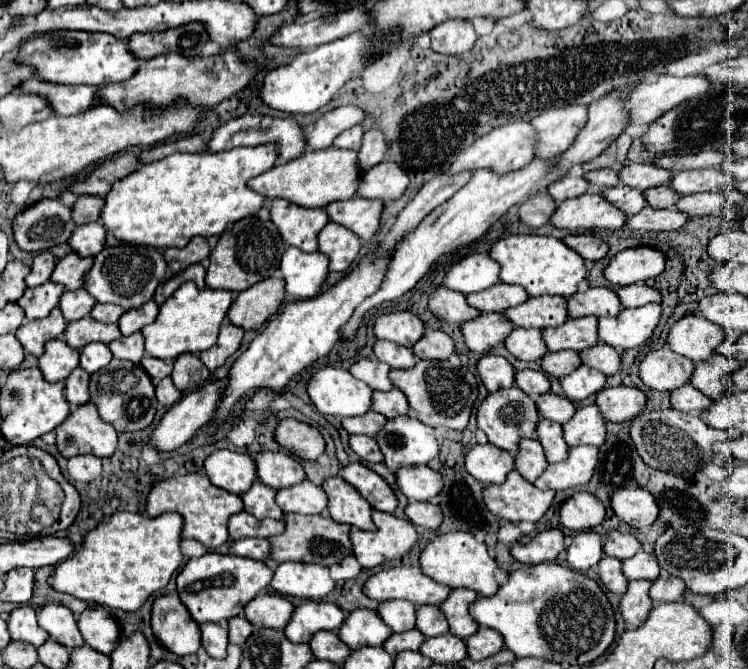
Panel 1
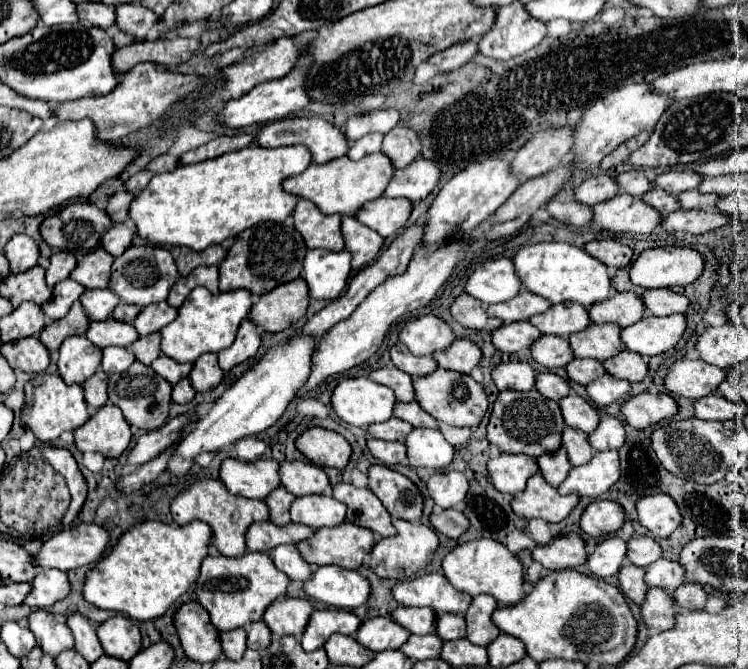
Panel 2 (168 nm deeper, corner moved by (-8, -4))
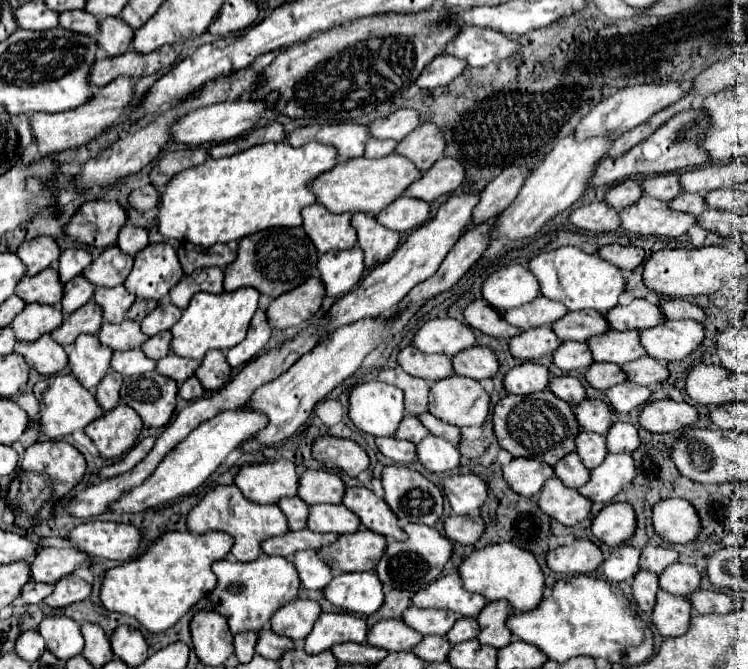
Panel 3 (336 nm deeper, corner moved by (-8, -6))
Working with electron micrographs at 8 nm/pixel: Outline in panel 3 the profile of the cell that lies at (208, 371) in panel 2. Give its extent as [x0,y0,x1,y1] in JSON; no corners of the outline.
[195,350,231,390]

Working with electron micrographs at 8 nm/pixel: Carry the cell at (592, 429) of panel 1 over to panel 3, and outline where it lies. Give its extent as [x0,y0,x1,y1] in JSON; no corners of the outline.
[607,422,639,452]

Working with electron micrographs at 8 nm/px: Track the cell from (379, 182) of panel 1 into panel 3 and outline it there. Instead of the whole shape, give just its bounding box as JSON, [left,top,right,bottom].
[407,158,465,202]

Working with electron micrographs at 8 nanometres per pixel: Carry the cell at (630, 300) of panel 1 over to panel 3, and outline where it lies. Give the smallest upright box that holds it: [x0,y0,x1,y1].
[661,298,707,322]

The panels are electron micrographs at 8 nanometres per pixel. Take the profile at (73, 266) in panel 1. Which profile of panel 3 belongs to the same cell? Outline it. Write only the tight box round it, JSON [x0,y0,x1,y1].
[83,246,133,286]

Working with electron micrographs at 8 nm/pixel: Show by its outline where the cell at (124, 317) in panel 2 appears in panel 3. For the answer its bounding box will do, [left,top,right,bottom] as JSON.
[127,300,157,322]

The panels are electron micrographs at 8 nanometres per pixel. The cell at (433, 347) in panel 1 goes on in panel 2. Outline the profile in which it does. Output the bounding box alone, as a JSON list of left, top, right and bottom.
[433,340,481,374]

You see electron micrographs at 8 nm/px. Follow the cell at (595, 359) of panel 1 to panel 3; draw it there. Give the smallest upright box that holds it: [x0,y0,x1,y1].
[621,356,669,386]

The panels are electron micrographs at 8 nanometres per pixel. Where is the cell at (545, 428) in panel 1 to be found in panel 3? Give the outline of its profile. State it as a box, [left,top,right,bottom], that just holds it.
[577,430,607,468]

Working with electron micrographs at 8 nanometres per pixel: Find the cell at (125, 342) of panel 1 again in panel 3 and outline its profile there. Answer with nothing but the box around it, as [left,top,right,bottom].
[141,330,171,360]

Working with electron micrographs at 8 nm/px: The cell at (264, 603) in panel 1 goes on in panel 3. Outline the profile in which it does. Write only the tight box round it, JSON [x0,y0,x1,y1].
[271,600,321,640]

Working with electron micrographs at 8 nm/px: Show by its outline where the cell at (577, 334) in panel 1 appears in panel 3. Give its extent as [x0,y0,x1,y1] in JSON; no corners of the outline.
[587,330,645,366]

